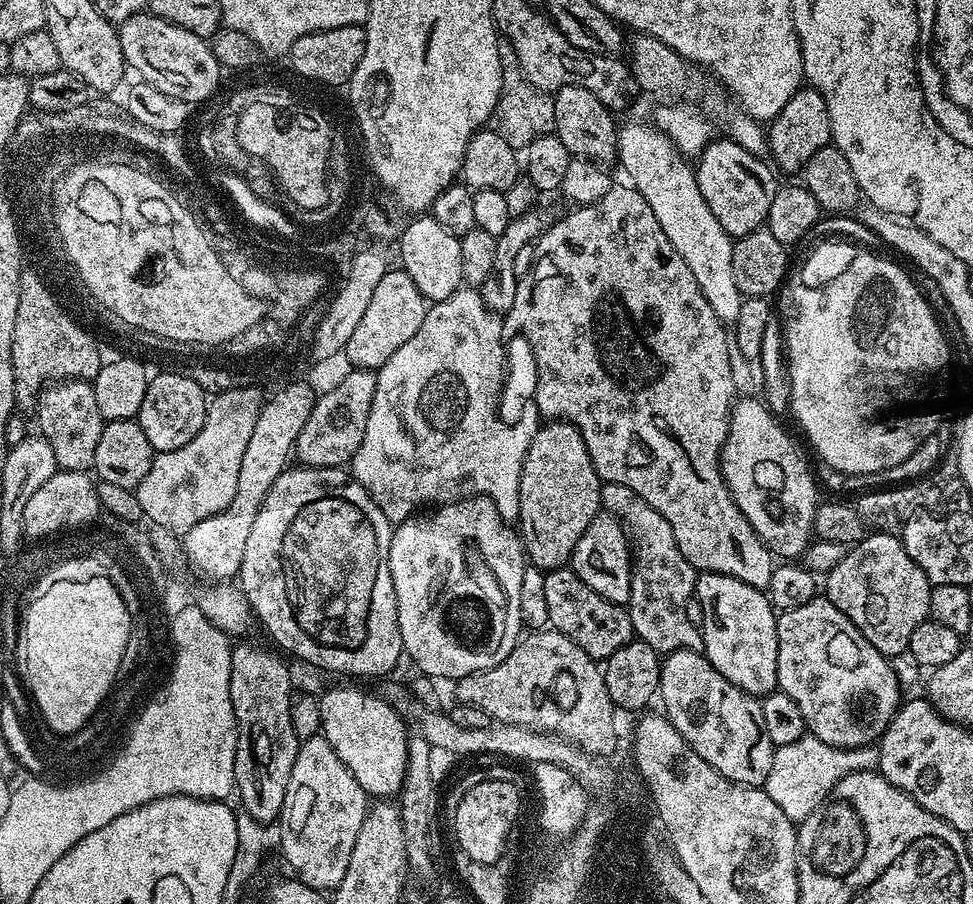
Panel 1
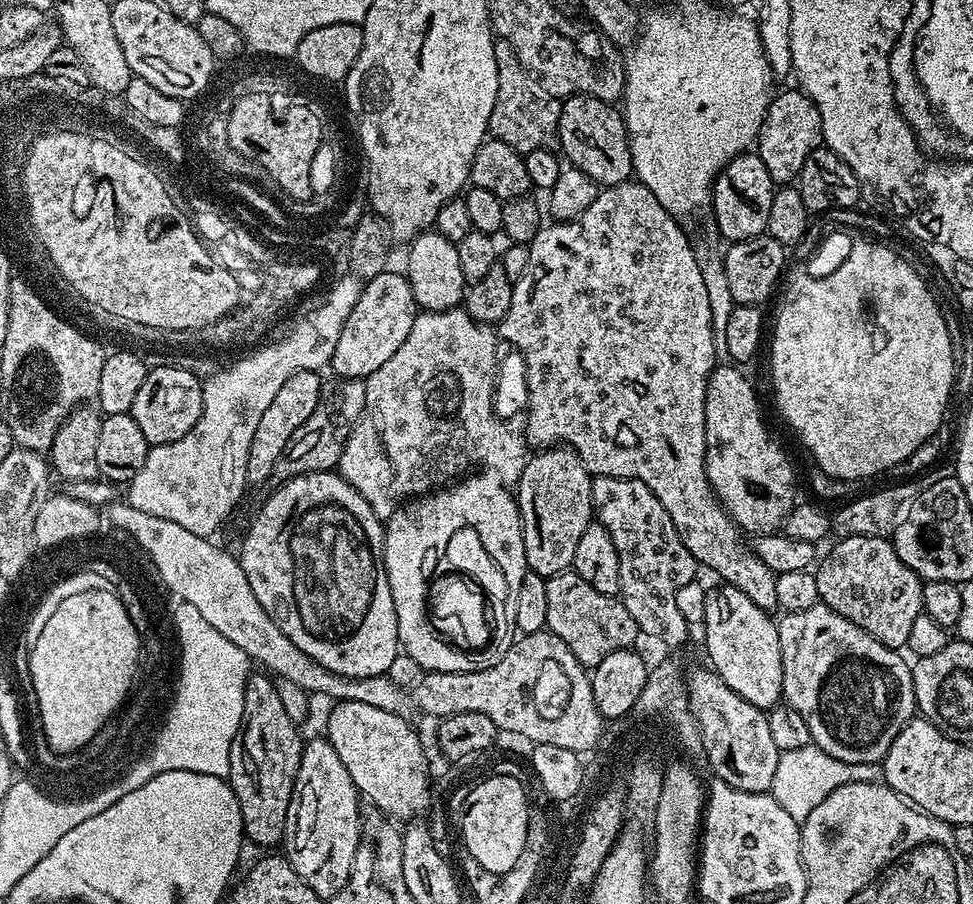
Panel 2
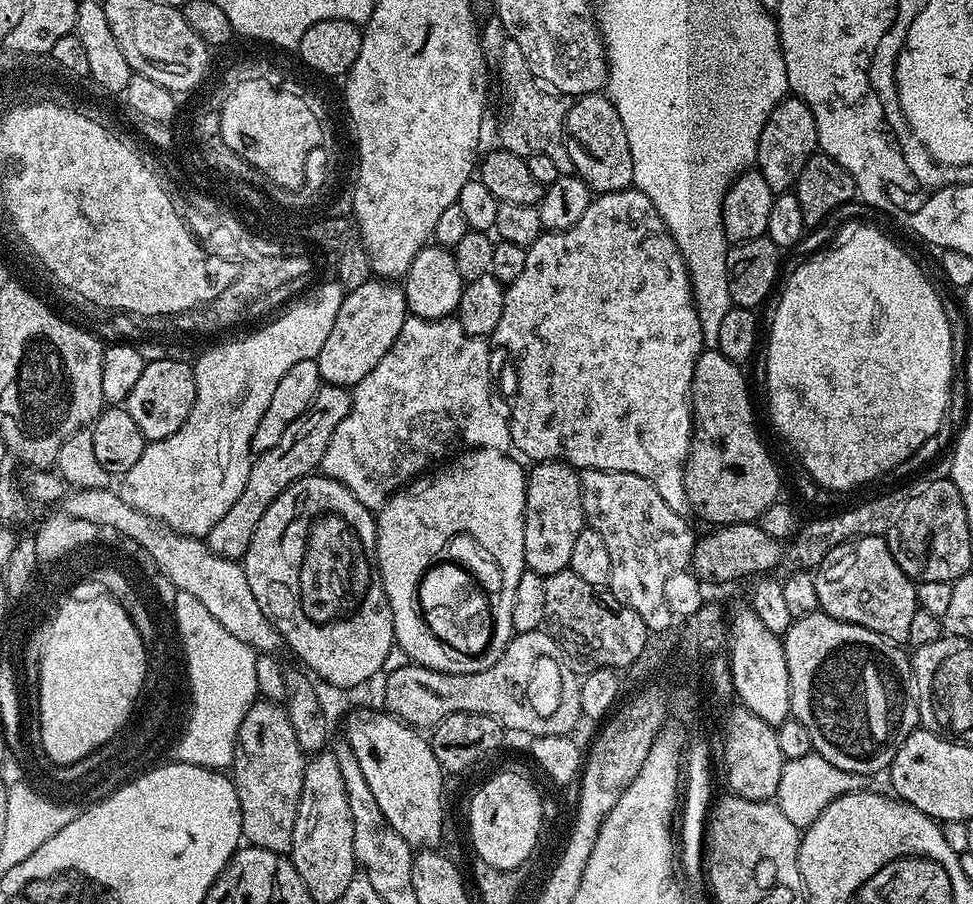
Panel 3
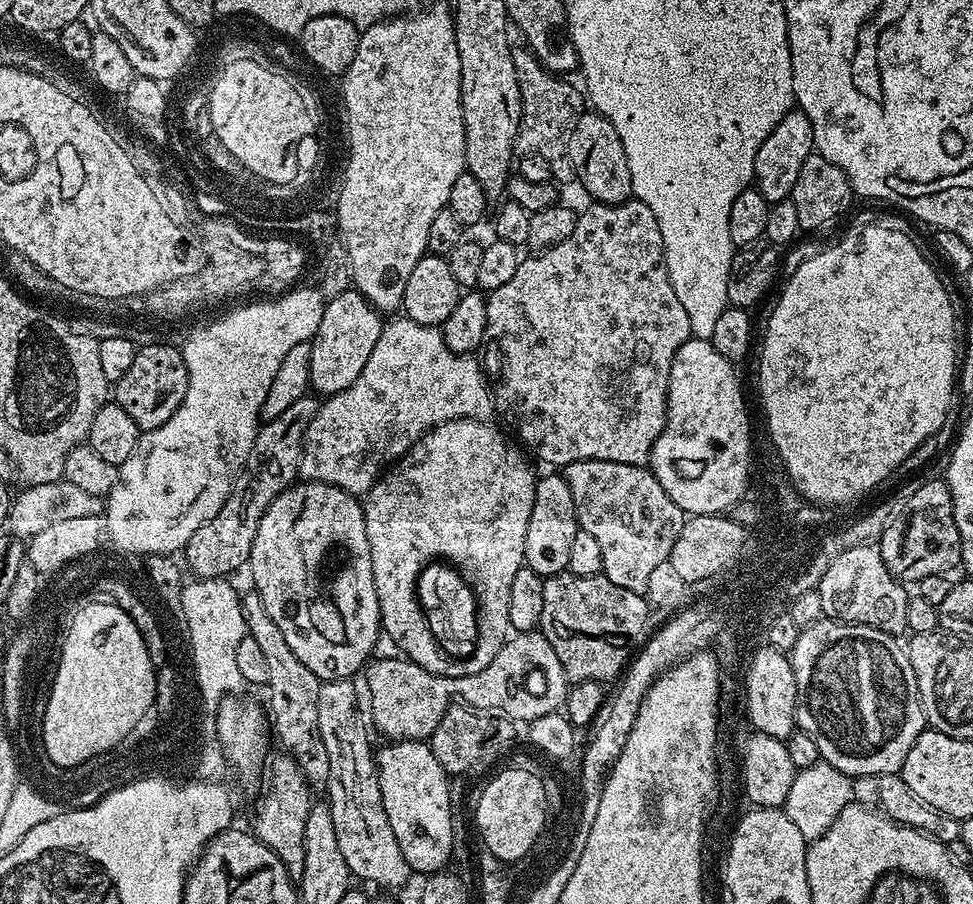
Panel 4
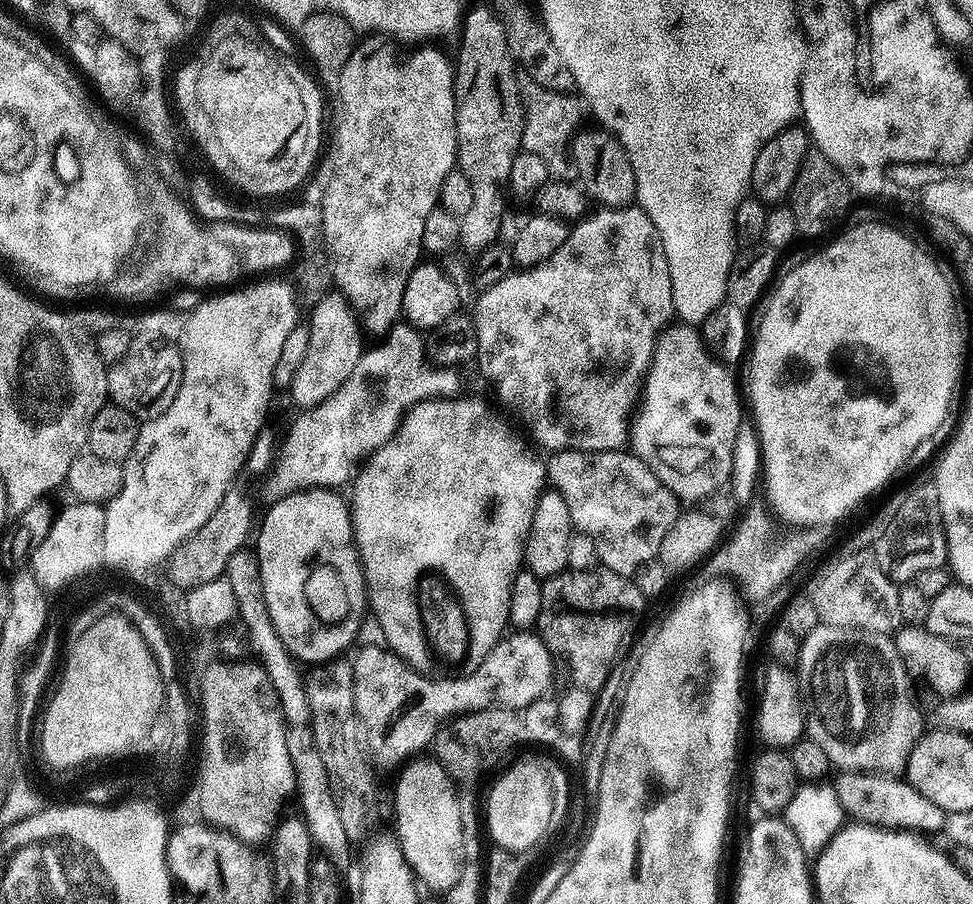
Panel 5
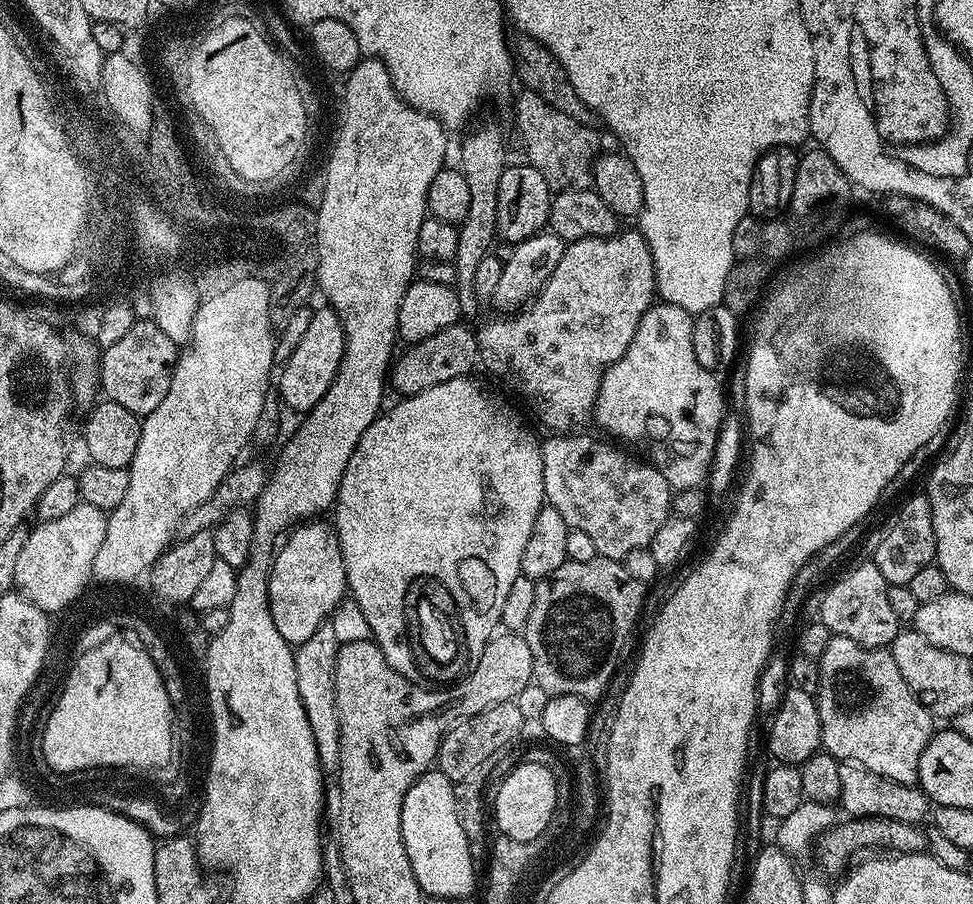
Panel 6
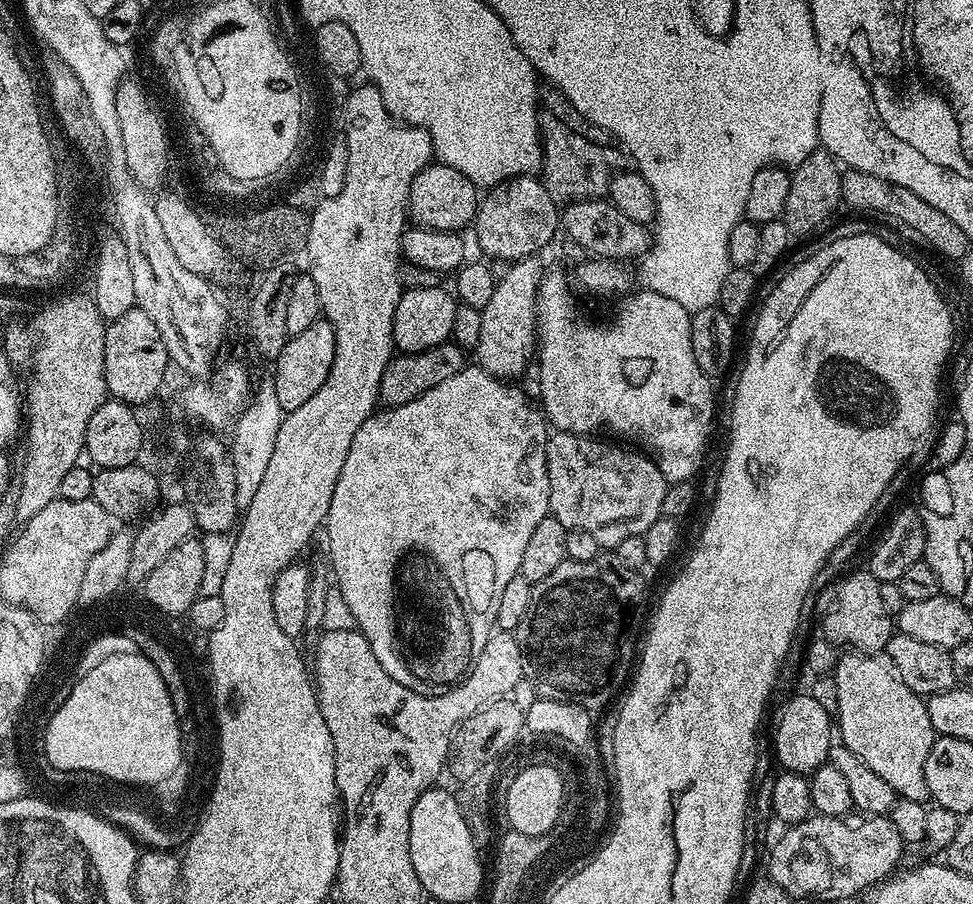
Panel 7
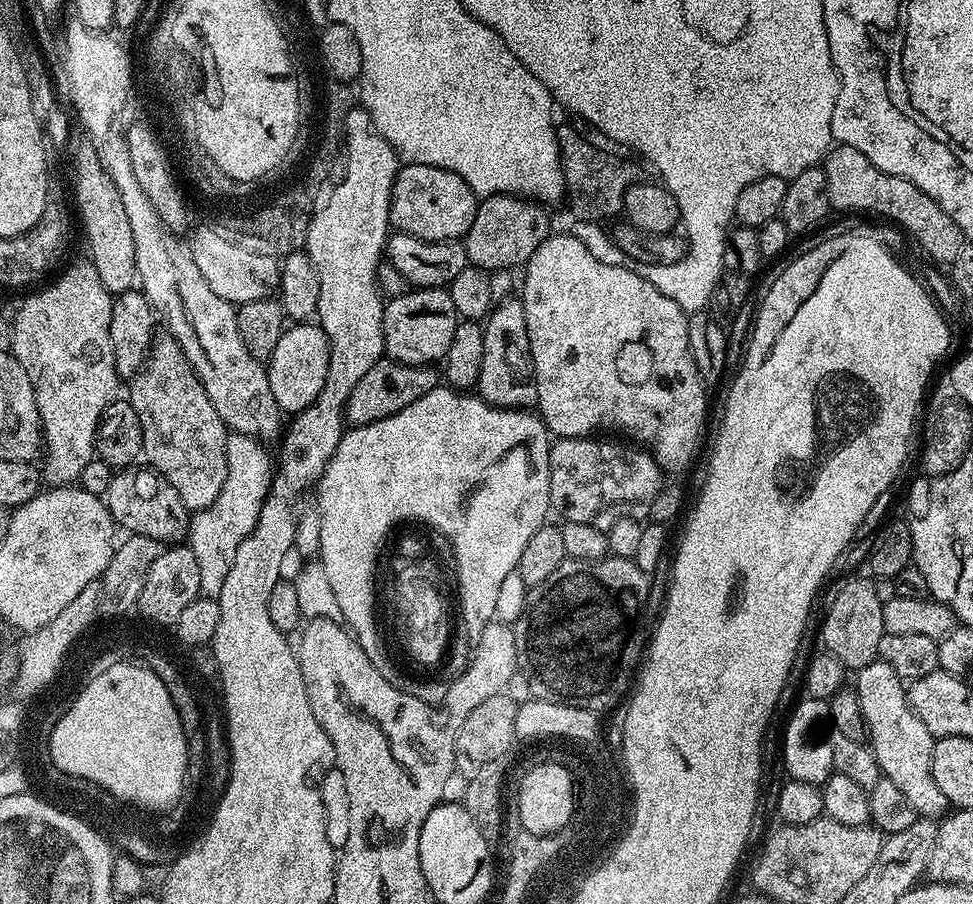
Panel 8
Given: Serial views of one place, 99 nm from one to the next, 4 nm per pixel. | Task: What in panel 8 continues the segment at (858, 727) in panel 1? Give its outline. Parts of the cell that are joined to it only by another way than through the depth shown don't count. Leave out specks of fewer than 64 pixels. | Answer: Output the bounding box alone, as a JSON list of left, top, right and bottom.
[854,659,949,818]

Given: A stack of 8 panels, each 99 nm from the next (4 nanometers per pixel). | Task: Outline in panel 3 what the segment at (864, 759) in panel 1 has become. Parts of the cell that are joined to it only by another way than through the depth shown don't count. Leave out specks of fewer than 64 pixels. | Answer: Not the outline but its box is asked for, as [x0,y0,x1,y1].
[775,754,869,830]

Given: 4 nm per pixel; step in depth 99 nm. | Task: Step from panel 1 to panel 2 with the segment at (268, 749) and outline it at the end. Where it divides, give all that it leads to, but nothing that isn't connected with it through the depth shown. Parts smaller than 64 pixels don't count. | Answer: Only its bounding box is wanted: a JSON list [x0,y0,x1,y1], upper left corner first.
[226,674,302,850]

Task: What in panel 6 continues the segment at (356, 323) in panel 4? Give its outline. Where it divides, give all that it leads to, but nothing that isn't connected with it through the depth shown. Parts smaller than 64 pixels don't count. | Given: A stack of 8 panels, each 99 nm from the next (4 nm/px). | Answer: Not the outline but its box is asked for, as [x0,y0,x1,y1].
[279,307,344,414]

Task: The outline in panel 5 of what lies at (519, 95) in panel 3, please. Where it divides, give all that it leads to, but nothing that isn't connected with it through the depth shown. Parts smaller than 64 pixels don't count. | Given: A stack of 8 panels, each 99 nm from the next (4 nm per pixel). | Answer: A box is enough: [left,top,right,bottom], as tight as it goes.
[520,79,586,181]

